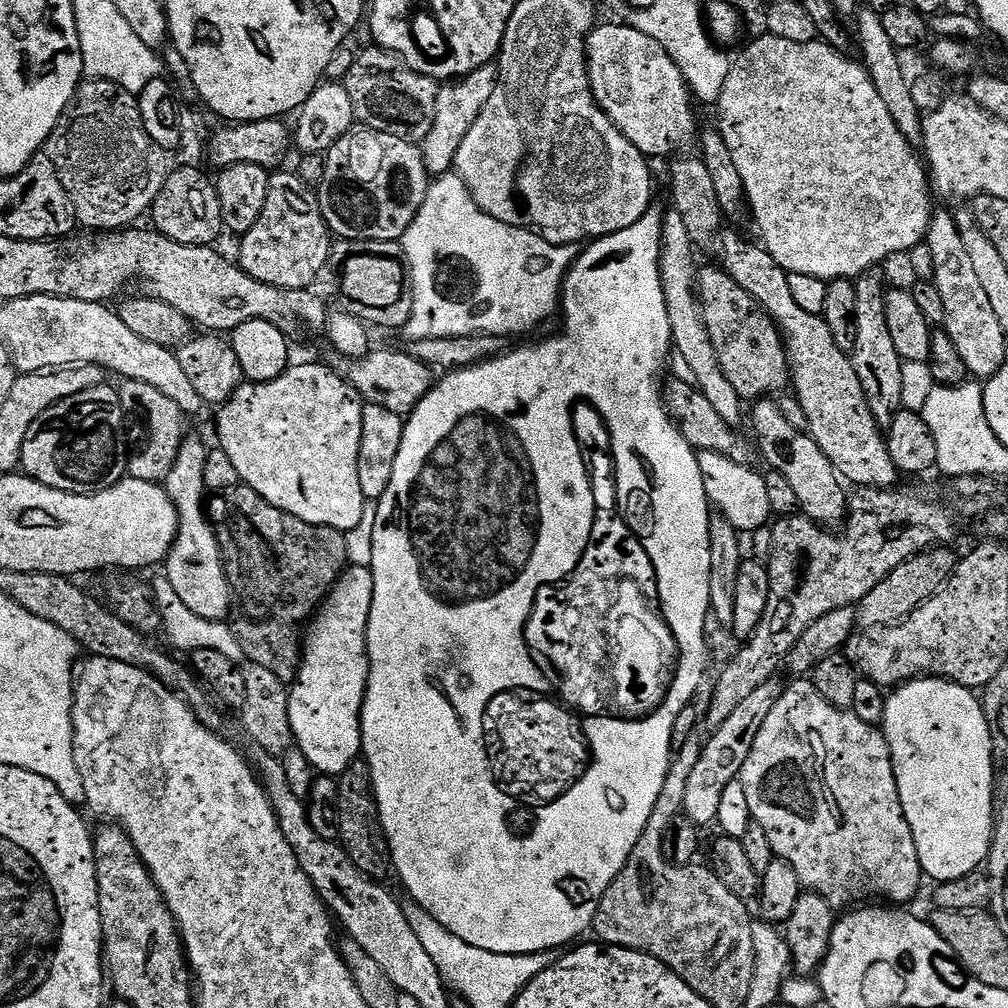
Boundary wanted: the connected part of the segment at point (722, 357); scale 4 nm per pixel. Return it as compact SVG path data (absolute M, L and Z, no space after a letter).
M720 266L701 267L697 271L696 295L700 297L706 330L717 351L722 372L744 402L755 402L769 394L779 393L784 390L779 388L787 384L789 387L788 349L779 325L772 320L767 309L746 294L746 290L742 290L742 286L738 286L738 282L734 282L734 278L730 278Z

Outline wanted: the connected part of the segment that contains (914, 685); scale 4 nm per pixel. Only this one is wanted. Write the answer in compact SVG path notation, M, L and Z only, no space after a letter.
M909 680L888 696L882 731L890 746L894 778L898 782L906 822L910 822L914 834L921 873L941 884L954 878L966 878L966 874L977 871L987 861L992 845L994 793L997 791L996 768L992 765L992 735L981 697L973 689L958 686L953 680Z

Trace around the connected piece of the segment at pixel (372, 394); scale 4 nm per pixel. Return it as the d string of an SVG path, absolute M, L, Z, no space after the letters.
M380 348L369 351L367 356L349 359L346 379L356 393L367 403L386 406L386 410L394 410L394 414L405 418L426 398L434 383L433 369L421 360L414 358L411 351L395 352L392 348Z

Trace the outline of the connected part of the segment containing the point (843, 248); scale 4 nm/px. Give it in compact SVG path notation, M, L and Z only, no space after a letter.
M761 34L740 57L732 60L730 74L726 74L726 86L722 86L719 108L718 131L726 146L730 146L730 155L734 157L734 166L738 166L738 174L742 174L750 216L756 219L756 224L760 227L759 239L784 272L810 274L810 278L826 281L852 280L873 271L895 252L907 254L914 246L925 243L934 211L932 196L928 193L928 176L916 157L917 149L904 137L902 130L898 130L894 118L890 116L890 110L886 110L886 102L878 96L878 90L863 63L843 56L819 39L814 42L786 42L786 38Z

